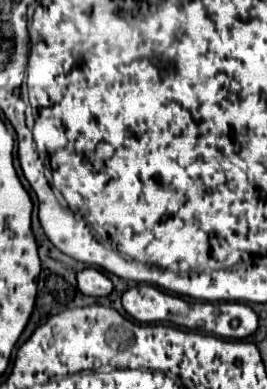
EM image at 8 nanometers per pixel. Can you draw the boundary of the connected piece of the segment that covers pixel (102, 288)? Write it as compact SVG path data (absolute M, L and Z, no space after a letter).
M84 268L76 274L78 288L82 294L88 296L108 296L112 292L112 282L106 274L96 268Z

